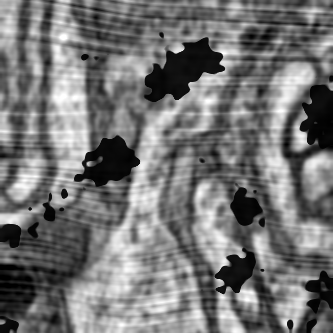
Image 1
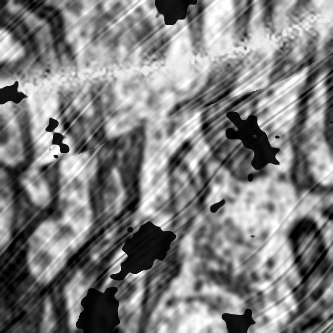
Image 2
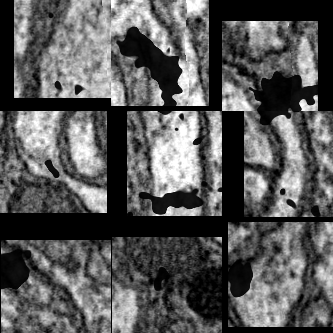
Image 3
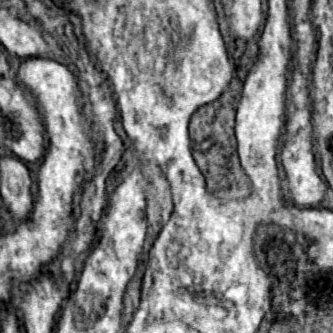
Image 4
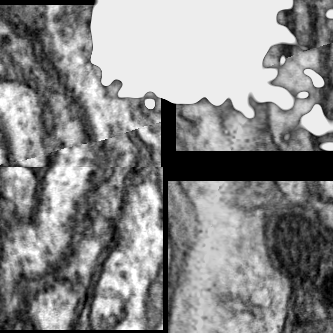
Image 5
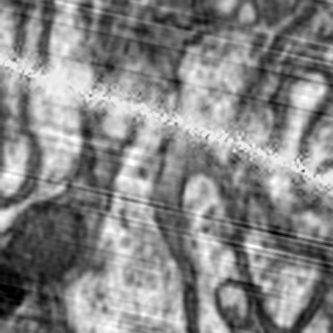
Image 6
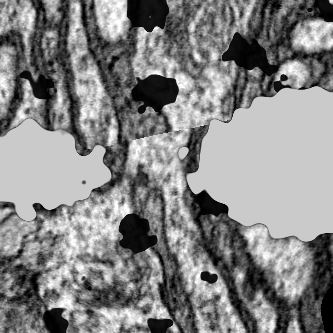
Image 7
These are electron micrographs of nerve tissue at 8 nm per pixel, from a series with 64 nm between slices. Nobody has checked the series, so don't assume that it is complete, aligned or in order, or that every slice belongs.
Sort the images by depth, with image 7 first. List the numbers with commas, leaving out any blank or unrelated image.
7, 2, 4, 5, 1, 6, 3

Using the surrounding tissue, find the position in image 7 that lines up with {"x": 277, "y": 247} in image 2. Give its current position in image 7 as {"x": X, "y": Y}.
{"x": 68, "y": 256}

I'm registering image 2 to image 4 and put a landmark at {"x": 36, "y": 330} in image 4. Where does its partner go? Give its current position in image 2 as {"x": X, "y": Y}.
{"x": 71, "y": 315}

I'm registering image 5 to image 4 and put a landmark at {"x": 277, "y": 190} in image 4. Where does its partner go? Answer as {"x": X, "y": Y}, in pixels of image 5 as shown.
{"x": 302, "y": 186}

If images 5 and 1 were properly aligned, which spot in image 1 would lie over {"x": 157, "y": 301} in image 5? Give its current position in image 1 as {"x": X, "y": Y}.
{"x": 206, "y": 290}

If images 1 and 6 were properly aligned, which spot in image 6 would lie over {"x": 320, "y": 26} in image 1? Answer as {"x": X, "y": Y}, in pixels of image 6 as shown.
{"x": 327, "y": 30}

